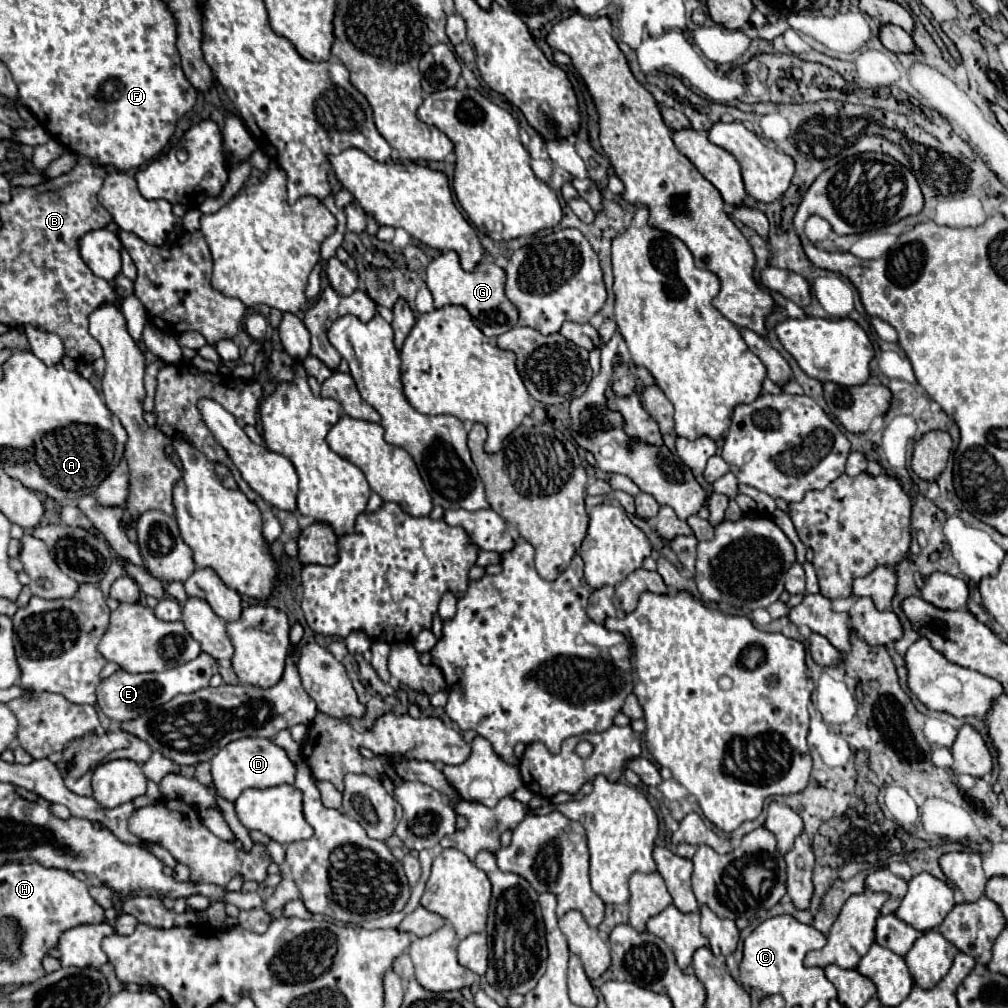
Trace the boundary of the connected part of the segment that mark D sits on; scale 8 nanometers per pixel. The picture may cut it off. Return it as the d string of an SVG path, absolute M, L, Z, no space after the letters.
M247 736L229 742L217 752L217 756L211 760L211 774L217 792L225 800L235 802L245 788L271 788L279 784L293 784L297 768L287 756L287 752L273 742L273 738Z

